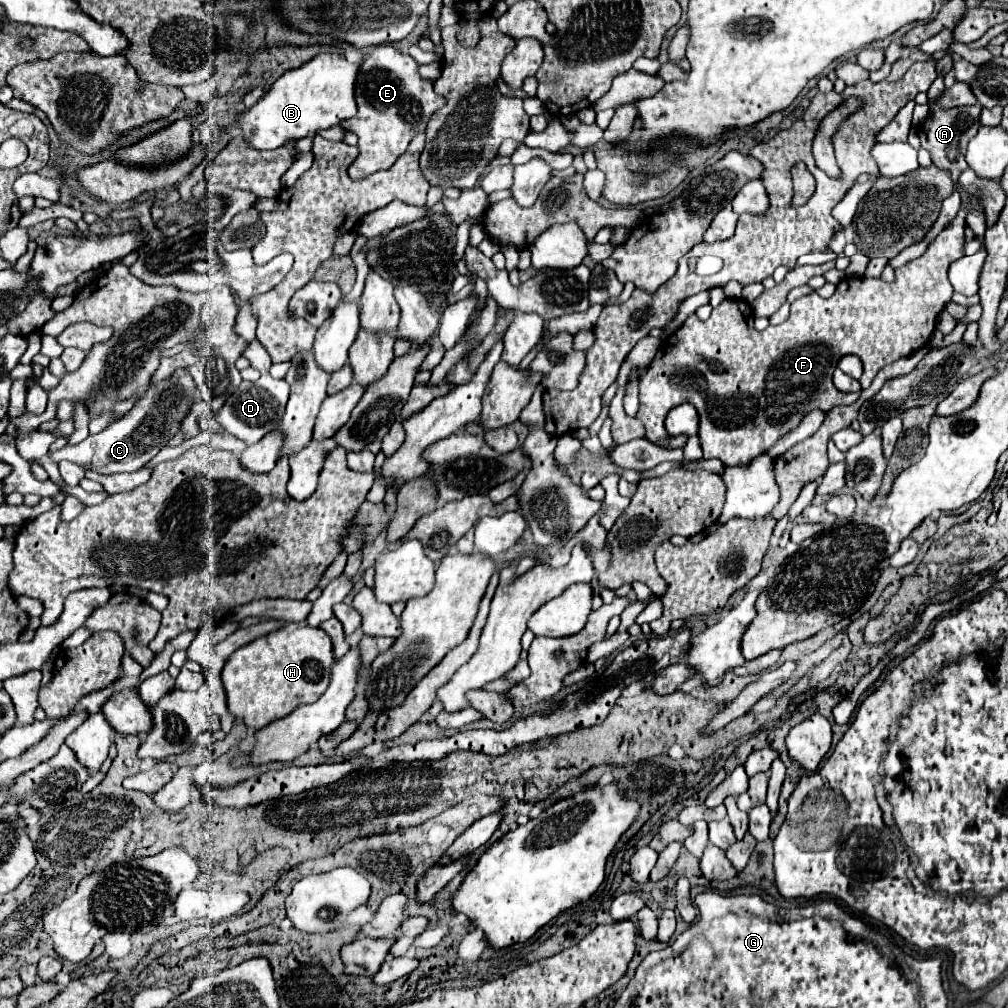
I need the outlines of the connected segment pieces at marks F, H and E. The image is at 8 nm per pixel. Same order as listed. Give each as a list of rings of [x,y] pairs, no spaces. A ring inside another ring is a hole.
[[[961,205],[957,217],[929,243],[927,251],[921,257],[895,269],[895,281],[888,283],[879,278],[845,277],[839,281],[835,293],[829,299],[811,293],[793,301],[789,319],[777,327],[769,325],[769,329],[757,331],[753,327],[749,305],[733,299],[725,299],[719,307],[715,307],[707,321],[691,315],[679,331],[663,341],[645,377],[641,379],[641,405],[637,419],[645,425],[645,437],[653,443],[663,441],[667,411],[681,403],[693,403],[699,413],[699,439],[703,457],[717,457],[725,465],[745,465],[753,457],[769,449],[781,435],[799,425],[805,413],[813,409],[829,411],[835,405],[851,405],[853,401],[857,401],[861,391],[846,394],[835,389],[831,375],[837,361],[843,355],[855,353],[863,361],[865,369],[861,385],[863,389],[867,389],[873,377],[885,365],[915,353],[927,343],[937,325],[937,315],[947,307],[947,303],[951,303],[953,297],[953,289],[947,279],[947,267],[963,257],[963,233],[967,213],[967,205]]]
[[[283,623],[283,627],[279,627],[277,631],[257,637],[255,641],[237,649],[227,659],[221,675],[227,693],[227,707],[235,717],[243,717],[247,727],[261,729],[271,721],[289,715],[297,705],[317,701],[329,685],[331,663],[333,663],[331,639],[327,637],[327,633],[323,633],[323,629],[313,629],[305,623]]]
[[[393,45],[373,47],[371,53],[367,55],[367,59],[361,63],[357,83],[355,83],[355,99],[357,99],[357,115],[353,119],[343,121],[345,129],[359,137],[359,157],[349,167],[351,179],[365,179],[367,175],[371,175],[375,171],[389,169],[397,161],[397,157],[401,157],[407,151],[409,141],[417,133],[425,131],[425,125],[427,125],[431,113],[435,113],[435,109],[445,105],[443,97],[439,97],[433,91],[433,83],[421,79],[421,75],[417,73],[417,61],[411,59],[407,53],[395,49]]]

